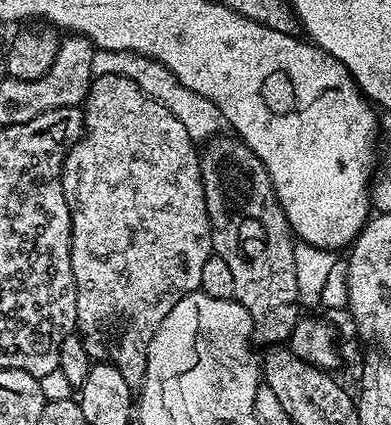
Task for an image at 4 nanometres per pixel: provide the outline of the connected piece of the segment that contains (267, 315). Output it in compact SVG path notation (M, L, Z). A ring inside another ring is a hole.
M216 137L205 142L199 152L200 180L204 186L206 213L212 230L212 250L215 255L222 257L222 261L226 261L234 277L234 298L244 306L246 313L250 313L252 339L257 344L280 345L290 339L291 331L302 317L298 280L294 273L294 253L298 247L294 242L292 227L286 221L286 213L274 193L270 173L260 158L239 138L224 138Z

